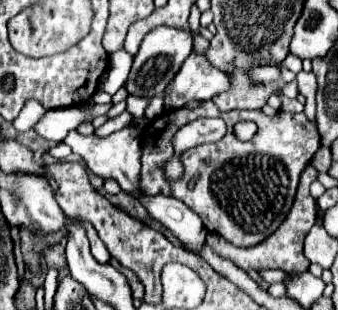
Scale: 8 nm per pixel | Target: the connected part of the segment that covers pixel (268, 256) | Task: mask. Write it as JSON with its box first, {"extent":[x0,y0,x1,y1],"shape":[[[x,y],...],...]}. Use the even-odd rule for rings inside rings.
{"extent":[207,164,317,274],"shape":[[[309,164],[305,166],[305,170],[301,172],[301,180],[297,186],[297,194],[295,194],[295,202],[291,206],[291,210],[287,214],[287,218],[283,220],[283,224],[279,226],[279,230],[275,230],[275,234],[271,234],[271,238],[267,238],[267,242],[261,242],[259,246],[247,248],[247,250],[239,250],[235,246],[231,246],[227,240],[219,238],[215,232],[207,234],[207,246],[219,254],[221,258],[229,258],[235,266],[245,268],[245,270],[265,270],[265,268],[281,268],[289,274],[303,274],[309,268],[309,260],[303,254],[303,240],[307,236],[307,232],[311,230],[311,226],[317,222],[317,204],[313,200],[313,196],[309,194],[309,184],[317,178],[317,170]]]}

